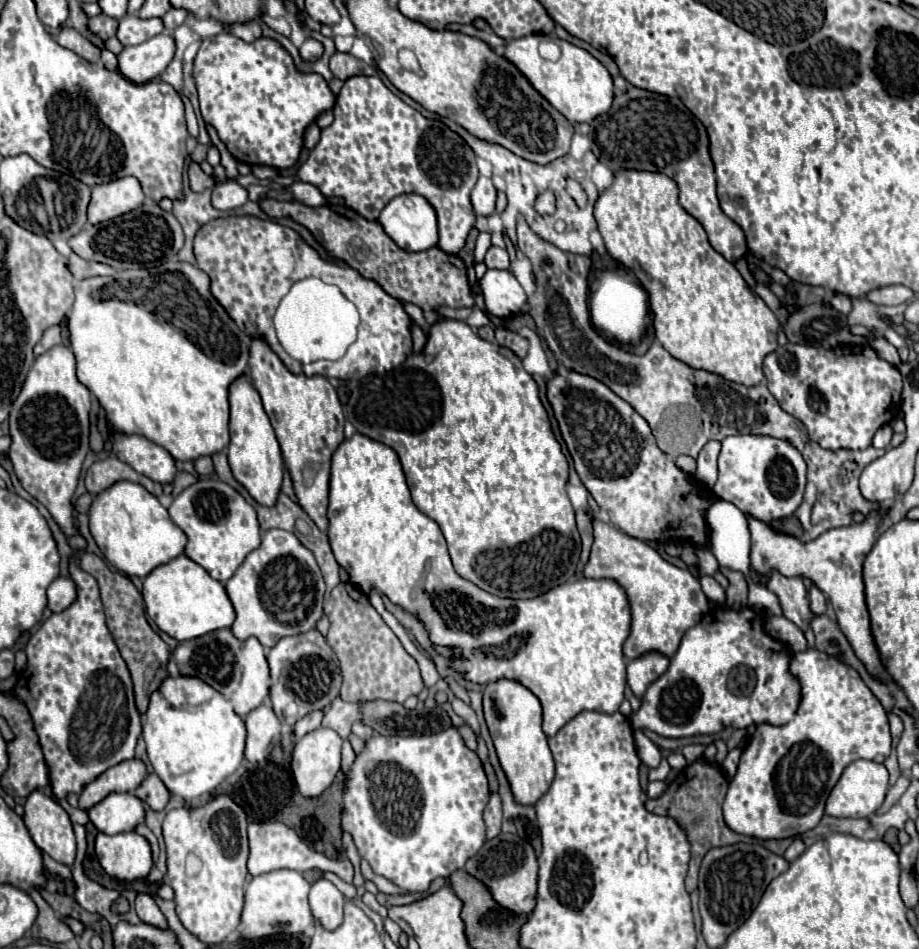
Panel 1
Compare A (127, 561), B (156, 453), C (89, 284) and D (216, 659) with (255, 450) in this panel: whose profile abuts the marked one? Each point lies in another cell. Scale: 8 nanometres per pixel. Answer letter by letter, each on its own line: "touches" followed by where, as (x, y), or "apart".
A: apart
B: apart
C: touches (228, 409)
D: apart

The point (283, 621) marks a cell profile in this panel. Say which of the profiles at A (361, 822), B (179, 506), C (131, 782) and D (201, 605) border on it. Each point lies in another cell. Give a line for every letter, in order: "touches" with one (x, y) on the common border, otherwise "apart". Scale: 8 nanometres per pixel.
A: apart
B: touches (245, 558)
C: apart
D: touches (231, 603)

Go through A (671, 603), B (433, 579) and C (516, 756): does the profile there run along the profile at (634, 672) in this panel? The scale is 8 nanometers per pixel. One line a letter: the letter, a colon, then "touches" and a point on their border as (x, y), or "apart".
A: touches (648, 653)
B: touches (626, 672)
C: apart

